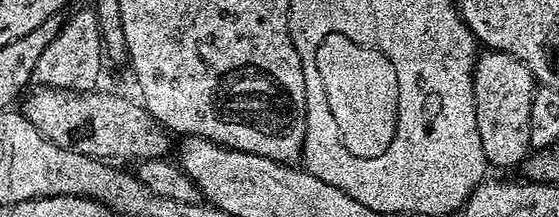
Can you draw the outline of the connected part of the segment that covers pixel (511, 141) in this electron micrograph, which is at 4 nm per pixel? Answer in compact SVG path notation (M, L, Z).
M488 50L477 57L472 79L474 80L474 104L478 116L478 136L482 136L482 152L486 152L489 167L519 167L530 153L530 106L538 85L536 77L526 64L522 64L522 60L503 54L500 50Z

